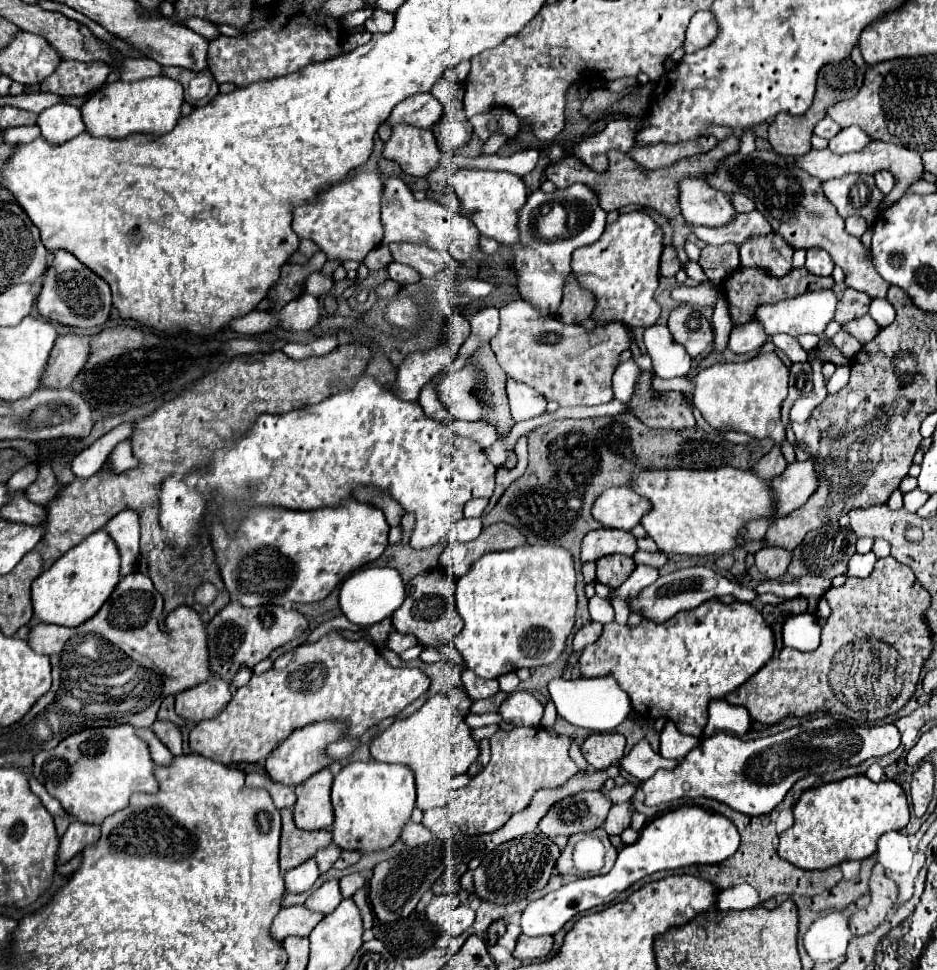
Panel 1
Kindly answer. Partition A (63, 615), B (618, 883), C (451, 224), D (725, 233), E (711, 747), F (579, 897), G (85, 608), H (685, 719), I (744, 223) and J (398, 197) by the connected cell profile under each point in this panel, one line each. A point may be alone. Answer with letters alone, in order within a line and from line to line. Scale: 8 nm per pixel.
A G
B F
C J
D I
E
H

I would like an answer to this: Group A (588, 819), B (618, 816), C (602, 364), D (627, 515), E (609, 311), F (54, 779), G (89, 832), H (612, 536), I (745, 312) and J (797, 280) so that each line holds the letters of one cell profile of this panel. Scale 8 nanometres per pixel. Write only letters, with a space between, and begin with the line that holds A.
A
B
C
D
E
F
G
H
I J

